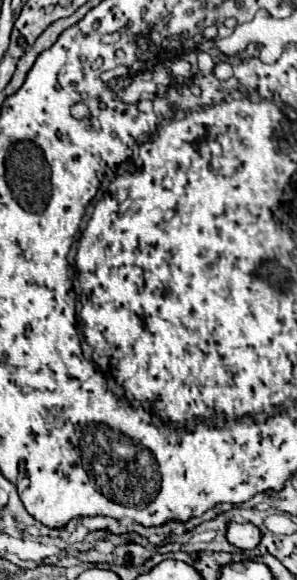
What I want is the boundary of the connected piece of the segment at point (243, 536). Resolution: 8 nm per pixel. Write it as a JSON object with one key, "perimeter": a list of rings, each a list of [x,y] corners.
{"perimeter":[[[230,522],[228,530],[226,530],[226,538],[228,538],[230,544],[234,544],[240,550],[252,550],[252,548],[256,548],[260,544],[262,532],[250,522],[246,522],[246,524]]]}

